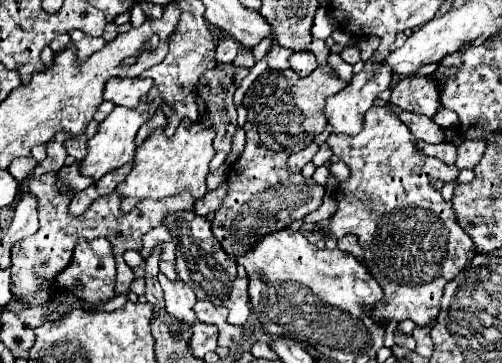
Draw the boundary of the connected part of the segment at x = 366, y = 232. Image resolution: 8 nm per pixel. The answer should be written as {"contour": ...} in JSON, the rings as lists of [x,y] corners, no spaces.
{"contour":[[[371,107],[371,111],[367,111],[367,115],[363,117],[363,131],[359,131],[359,135],[331,133],[327,145],[343,163],[347,163],[351,175],[347,181],[339,183],[335,191],[337,213],[325,225],[323,235],[339,239],[353,233],[359,237],[359,245],[365,249],[365,267],[379,281],[385,293],[385,303],[373,309],[375,321],[389,323],[411,319],[415,321],[415,325],[427,325],[439,313],[439,301],[445,285],[475,257],[471,239],[467,239],[467,233],[455,219],[453,203],[445,201],[441,197],[441,191],[433,189],[435,181],[457,181],[459,169],[419,151],[419,147],[415,147],[415,137],[407,129],[407,125],[403,125],[389,107]]]}

